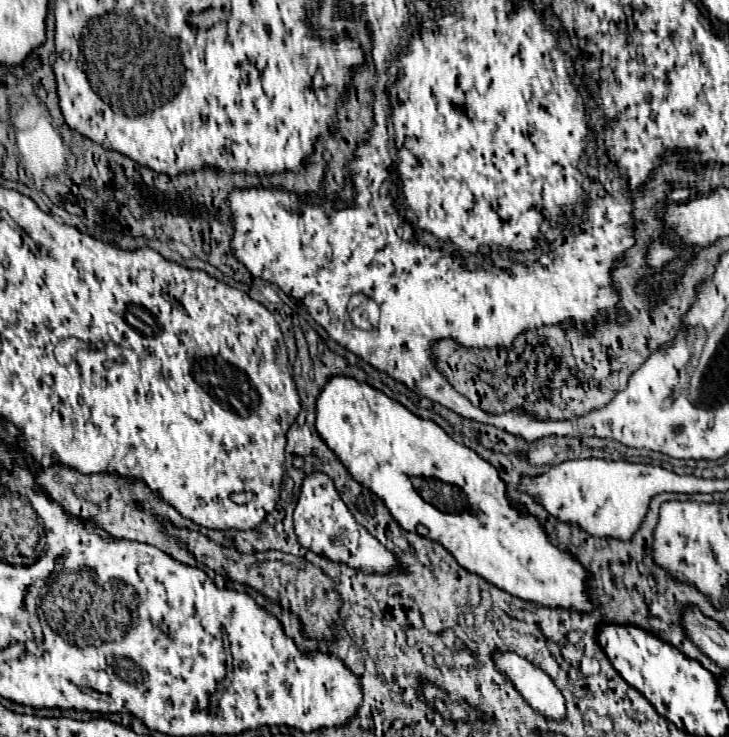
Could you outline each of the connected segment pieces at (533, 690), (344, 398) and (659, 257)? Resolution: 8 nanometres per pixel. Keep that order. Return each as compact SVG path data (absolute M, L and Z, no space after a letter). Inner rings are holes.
M497 652L495 664L507 674L515 688L523 688L523 698L533 708L547 708L547 718L563 720L565 698L545 672L513 652Z
M331 376L317 398L315 410L315 428L319 438L339 458L353 480L381 498L403 530L415 532L415 526L423 524L429 530L429 538L445 546L465 570L485 578L487 582L521 600L531 600L543 606L573 608L581 612L589 612L593 608L585 584L589 574L581 568L581 564L569 552L555 548L537 520L521 516L509 504L505 496L505 484L487 460L477 456L471 448L455 442L435 422L411 414L405 406L387 398L383 392L349 376ZM415 478L439 480L445 486L427 486L425 502L421 492L413 486Z
M653 244L651 246L651 250L649 250L649 264L651 266L663 266L663 264L667 264L669 260L673 260L677 256L677 252L673 250L673 248L669 248L669 246L663 246L663 244Z

